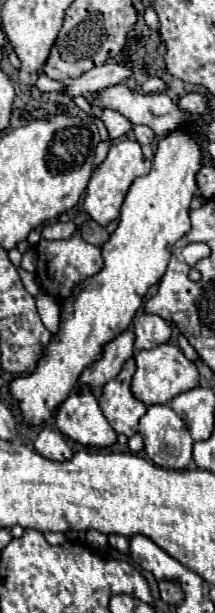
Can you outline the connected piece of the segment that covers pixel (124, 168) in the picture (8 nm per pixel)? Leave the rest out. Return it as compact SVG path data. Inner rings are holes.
M120 141L114 143L108 151L108 157L104 159L104 163L94 171L88 189L86 189L86 197L84 197L84 211L98 223L98 225L108 225L110 221L120 217L120 207L122 201L128 193L128 187L132 185L132 181L136 177L148 175L150 173L150 161L142 155L142 149L136 141Z

